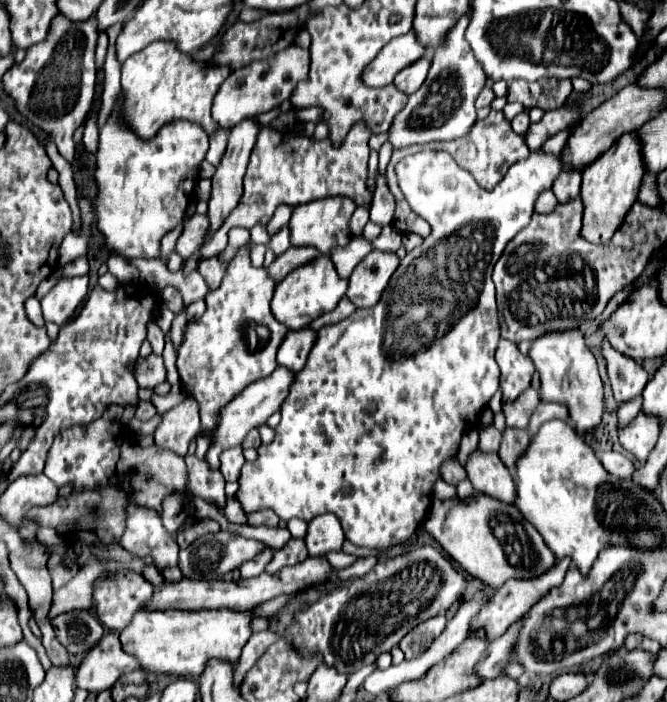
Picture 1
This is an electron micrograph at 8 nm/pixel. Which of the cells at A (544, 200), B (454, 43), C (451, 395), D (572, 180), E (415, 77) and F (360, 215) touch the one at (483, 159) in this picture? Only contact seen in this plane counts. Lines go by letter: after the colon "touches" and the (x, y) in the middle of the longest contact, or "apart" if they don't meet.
A: apart
B: touches (455, 139)
C: touches (473, 175)
D: apart
E: apart
F: apart

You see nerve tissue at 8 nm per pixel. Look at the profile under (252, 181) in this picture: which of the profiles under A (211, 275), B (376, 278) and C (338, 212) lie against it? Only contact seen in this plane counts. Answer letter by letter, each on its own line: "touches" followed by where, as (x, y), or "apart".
A: touches (209, 258)
B: apart
C: touches (328, 196)

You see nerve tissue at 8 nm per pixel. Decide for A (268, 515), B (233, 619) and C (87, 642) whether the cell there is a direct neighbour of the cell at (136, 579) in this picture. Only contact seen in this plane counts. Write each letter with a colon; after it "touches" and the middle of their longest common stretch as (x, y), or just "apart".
A: apart
B: touches (131, 620)
C: touches (100, 622)

